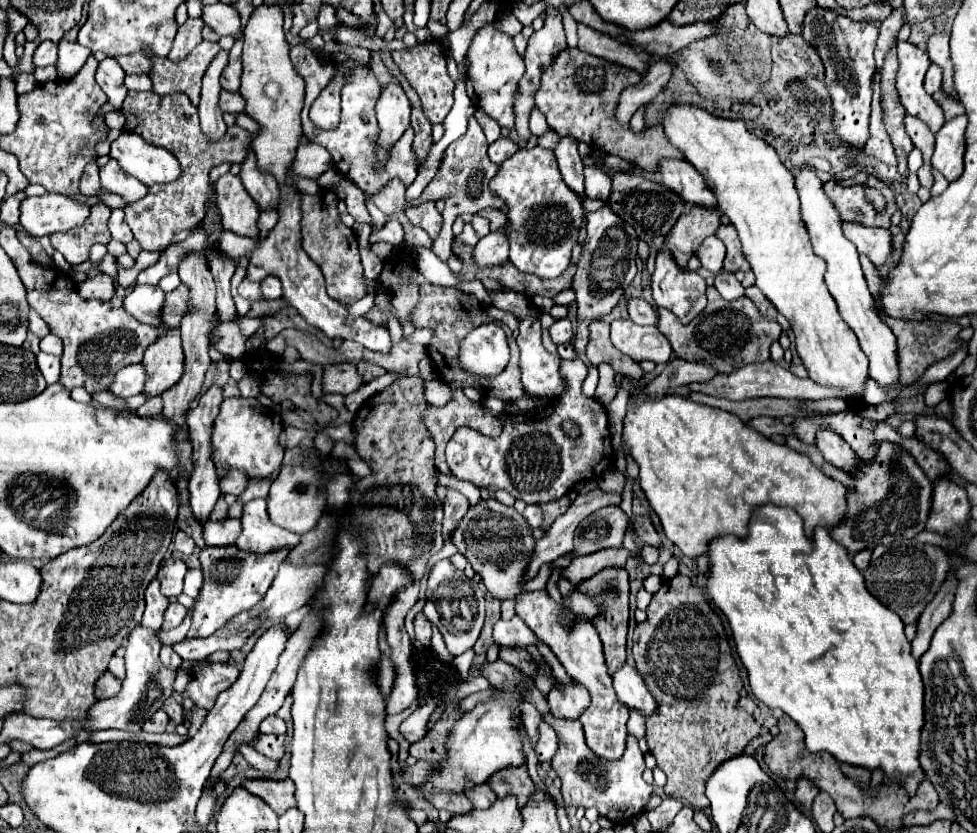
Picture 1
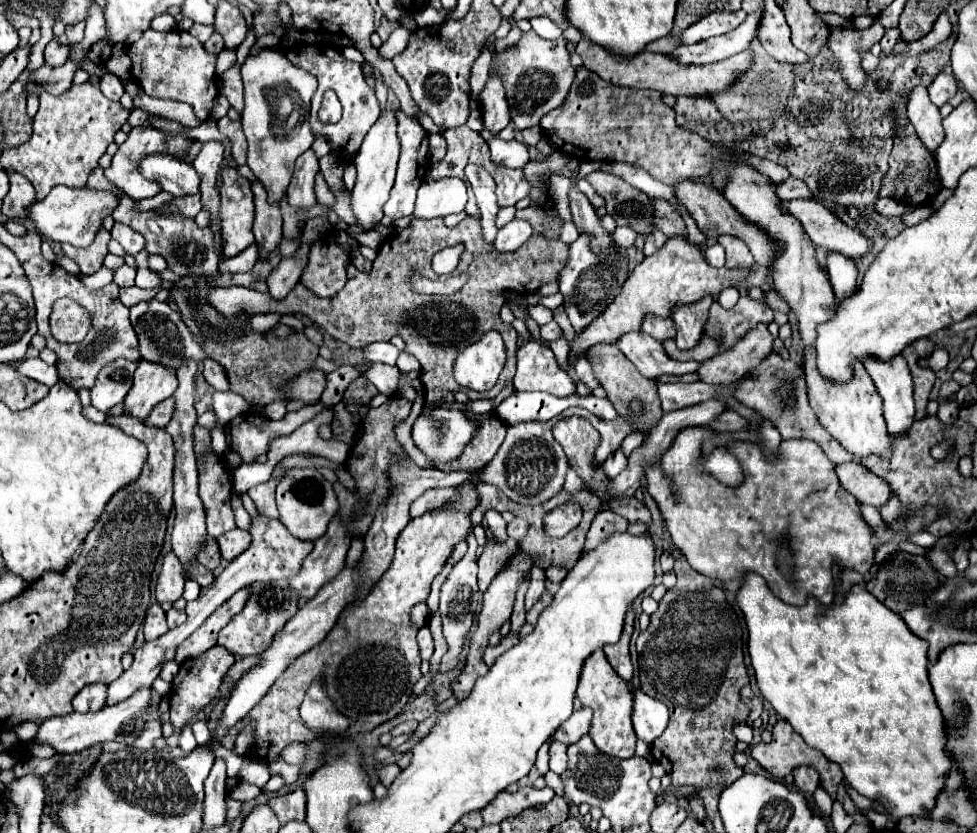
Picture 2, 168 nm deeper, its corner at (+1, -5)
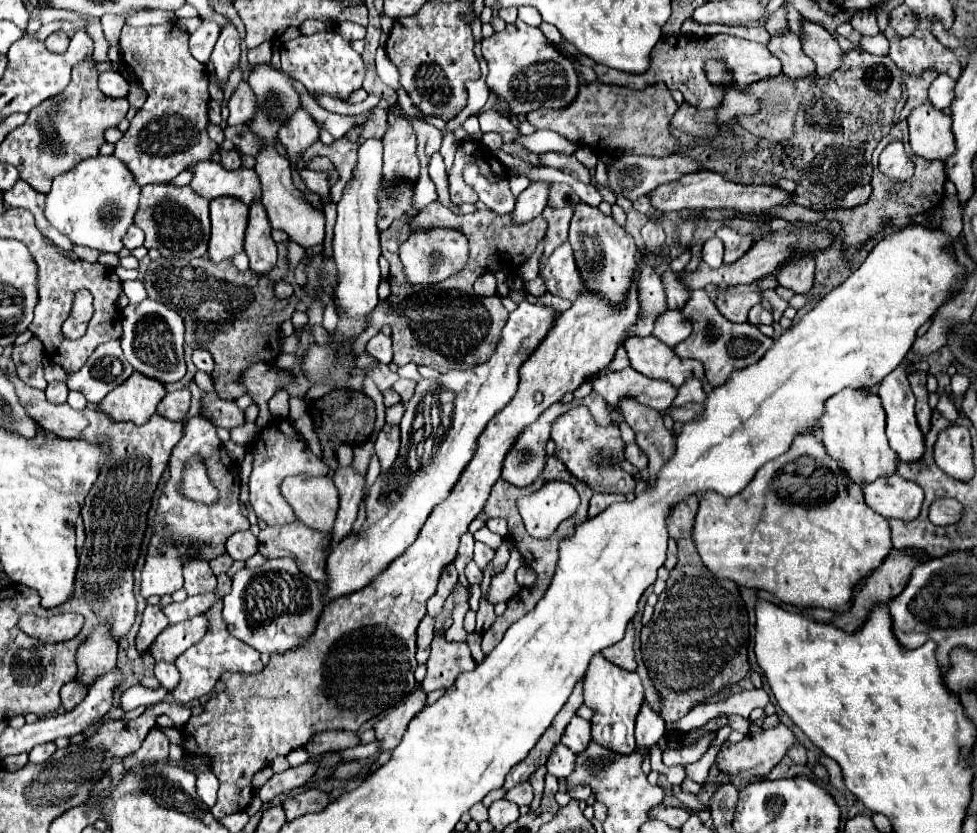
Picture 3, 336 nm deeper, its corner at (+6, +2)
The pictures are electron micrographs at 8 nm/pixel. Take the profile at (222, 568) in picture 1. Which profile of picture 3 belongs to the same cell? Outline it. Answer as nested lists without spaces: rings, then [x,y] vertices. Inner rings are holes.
[[[194,616],[180,624],[170,624],[150,646],[150,654],[156,662],[174,662],[178,654],[194,646],[206,634],[206,616]]]

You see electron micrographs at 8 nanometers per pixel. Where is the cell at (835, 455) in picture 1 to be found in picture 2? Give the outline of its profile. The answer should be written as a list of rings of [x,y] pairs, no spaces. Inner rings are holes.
[[[861,463],[835,465],[835,473],[839,477],[839,483],[847,487],[847,491],[861,503],[879,507],[879,503],[885,503],[887,495],[891,495],[891,487],[883,479],[867,471]]]

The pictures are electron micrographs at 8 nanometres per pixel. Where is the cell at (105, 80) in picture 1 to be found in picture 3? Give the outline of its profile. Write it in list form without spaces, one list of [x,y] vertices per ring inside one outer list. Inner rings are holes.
[[[102,72],[98,86],[110,98],[126,98],[128,94],[128,80],[120,72]]]

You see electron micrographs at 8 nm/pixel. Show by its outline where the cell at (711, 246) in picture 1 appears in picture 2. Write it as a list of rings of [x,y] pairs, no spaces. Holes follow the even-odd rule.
[[[715,243],[713,247],[709,247],[705,251],[705,259],[707,259],[707,263],[711,267],[723,267],[725,265],[725,251],[723,251],[723,247],[719,243]]]

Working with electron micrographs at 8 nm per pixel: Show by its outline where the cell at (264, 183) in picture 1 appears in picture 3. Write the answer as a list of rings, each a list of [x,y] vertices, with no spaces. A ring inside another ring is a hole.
[[[262,204],[250,206],[248,228],[244,234],[244,252],[250,262],[250,270],[258,276],[270,272],[276,266],[276,244],[270,236],[272,228]]]

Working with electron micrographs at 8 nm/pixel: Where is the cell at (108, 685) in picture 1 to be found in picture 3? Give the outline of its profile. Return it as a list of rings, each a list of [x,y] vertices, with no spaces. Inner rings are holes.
[[[68,682],[68,684],[64,684],[64,686],[62,686],[62,690],[60,690],[62,706],[64,706],[66,710],[72,710],[76,704],[80,704],[80,702],[84,700],[86,692],[88,692],[86,688],[82,688],[82,686],[74,684],[74,682]]]

